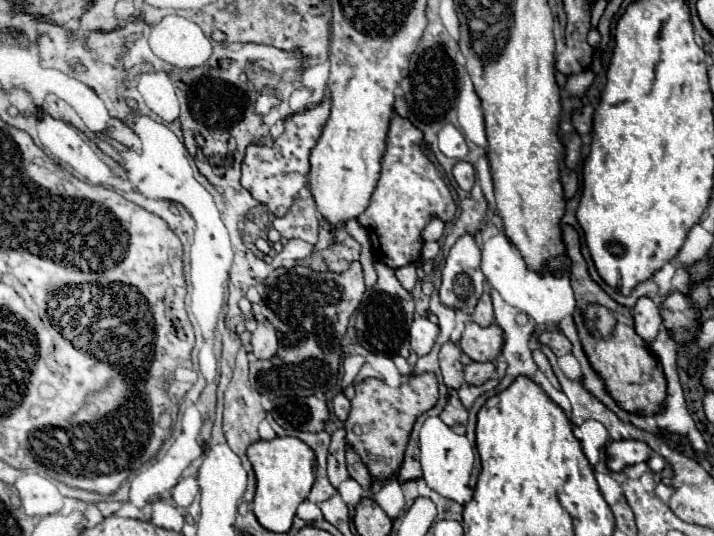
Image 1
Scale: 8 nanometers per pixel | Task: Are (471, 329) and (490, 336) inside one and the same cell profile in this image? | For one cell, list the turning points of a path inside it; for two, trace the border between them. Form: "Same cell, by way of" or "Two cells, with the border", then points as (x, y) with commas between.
Same cell, by way of (480, 335)

